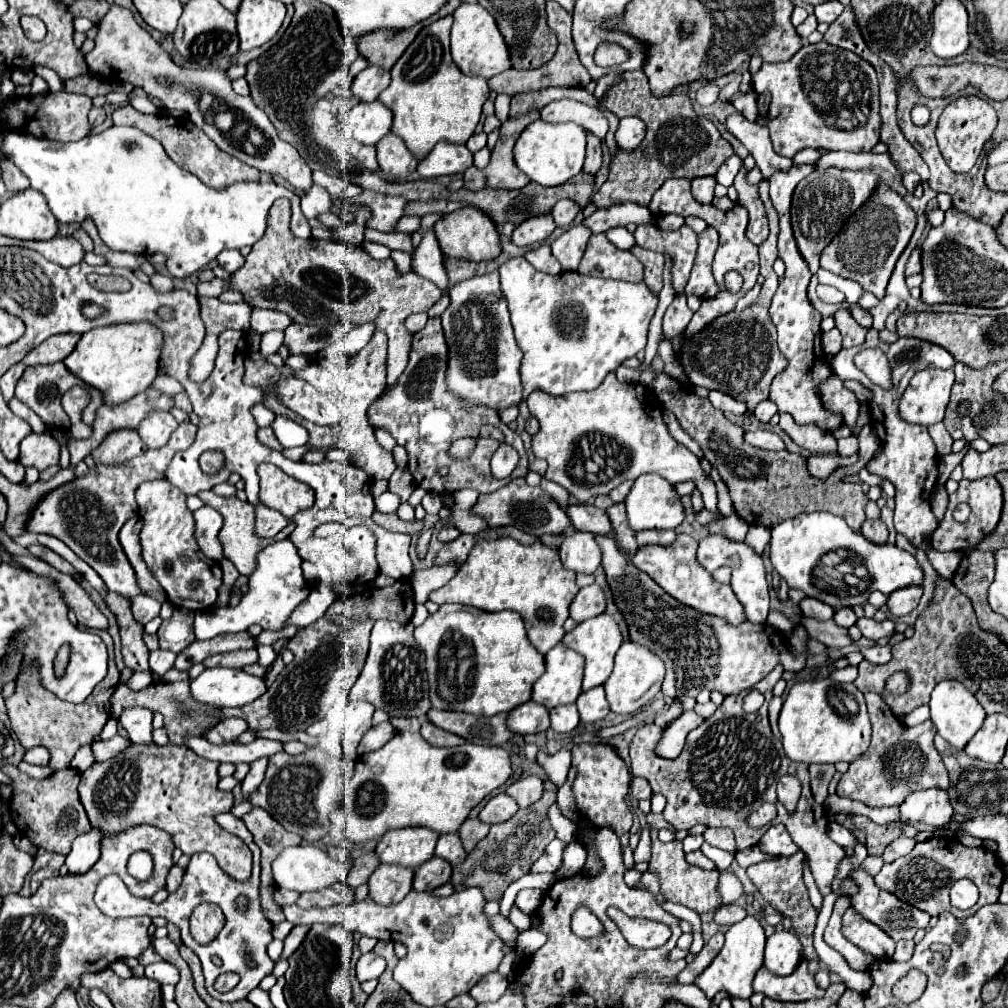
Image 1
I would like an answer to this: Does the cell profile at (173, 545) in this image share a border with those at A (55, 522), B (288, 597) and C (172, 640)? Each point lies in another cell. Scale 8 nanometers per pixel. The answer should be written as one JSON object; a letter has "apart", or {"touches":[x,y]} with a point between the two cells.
{"A":{"touches":[139,486]},"B":{"touches":[205,609]},"C":{"touches":[185,608]}}

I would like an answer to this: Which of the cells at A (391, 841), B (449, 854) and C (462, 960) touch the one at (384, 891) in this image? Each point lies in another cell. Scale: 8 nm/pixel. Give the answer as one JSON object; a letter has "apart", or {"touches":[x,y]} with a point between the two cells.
{"A":{"touches":[398,864]},"B":"apart","C":{"touches":[388,904]}}

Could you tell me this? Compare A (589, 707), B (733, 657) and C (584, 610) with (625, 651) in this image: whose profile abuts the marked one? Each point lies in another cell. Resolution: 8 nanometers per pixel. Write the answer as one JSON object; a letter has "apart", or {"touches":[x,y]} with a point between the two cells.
{"A":{"touches":[606,700]},"B":{"touches":[654,654]},"C":"apart"}

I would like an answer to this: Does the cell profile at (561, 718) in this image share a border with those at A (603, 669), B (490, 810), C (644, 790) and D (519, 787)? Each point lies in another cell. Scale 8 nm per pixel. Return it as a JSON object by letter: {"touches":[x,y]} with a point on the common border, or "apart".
{"A":"apart","B":"apart","C":"apart","D":"apart"}

